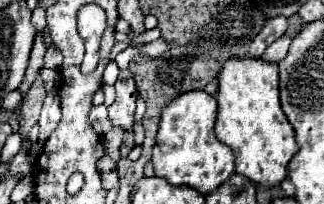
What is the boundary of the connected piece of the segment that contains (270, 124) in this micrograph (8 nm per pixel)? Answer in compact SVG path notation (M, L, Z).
M230 58L222 64L218 74L218 118L216 118L216 136L220 142L228 144L236 156L236 172L250 178L262 186L278 186L286 178L286 166L290 158L298 152L296 132L286 120L280 100L278 100L278 64L266 62L262 58Z

